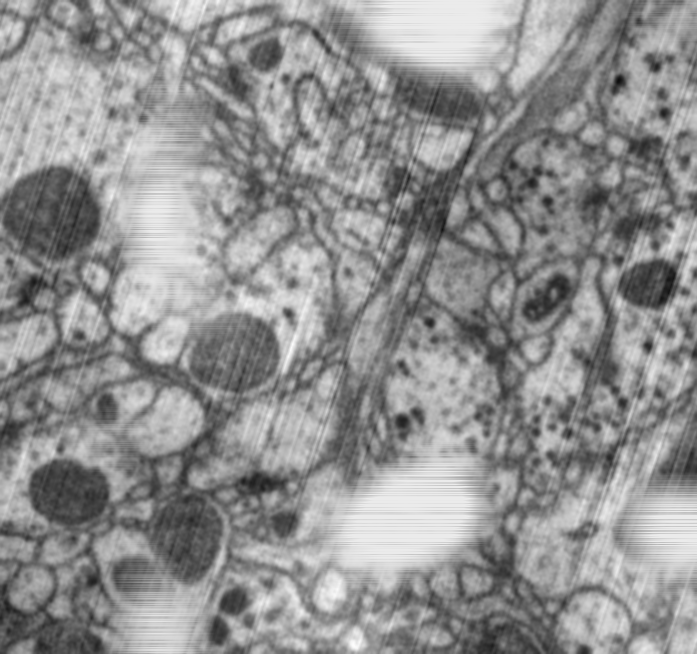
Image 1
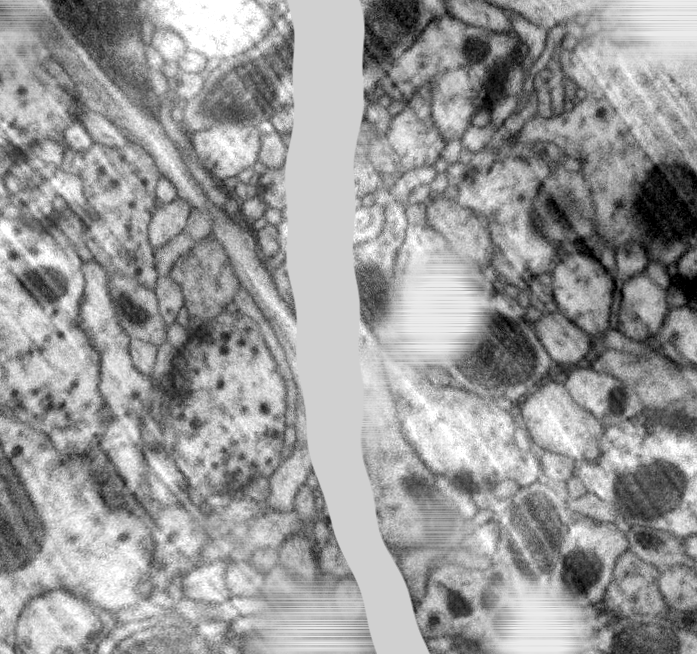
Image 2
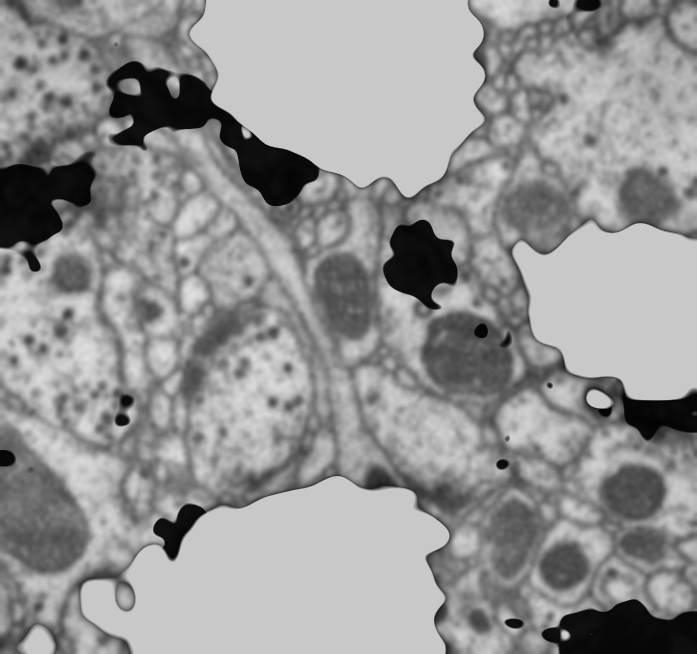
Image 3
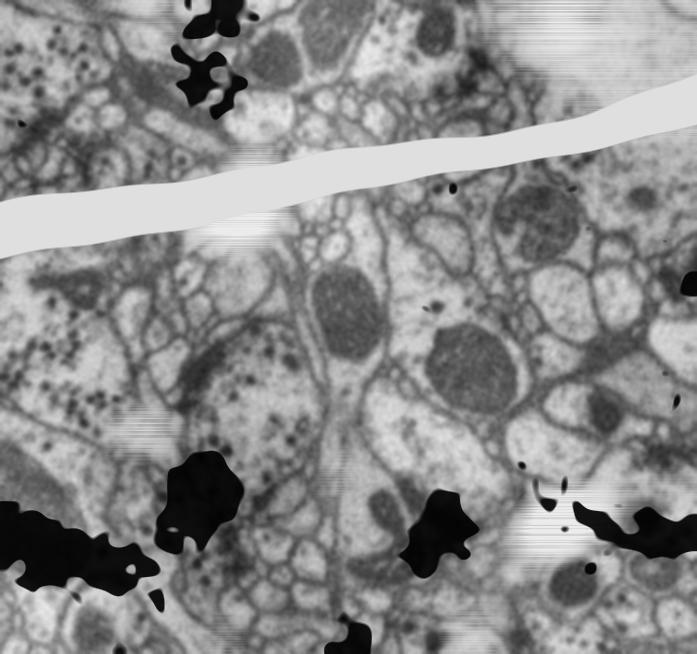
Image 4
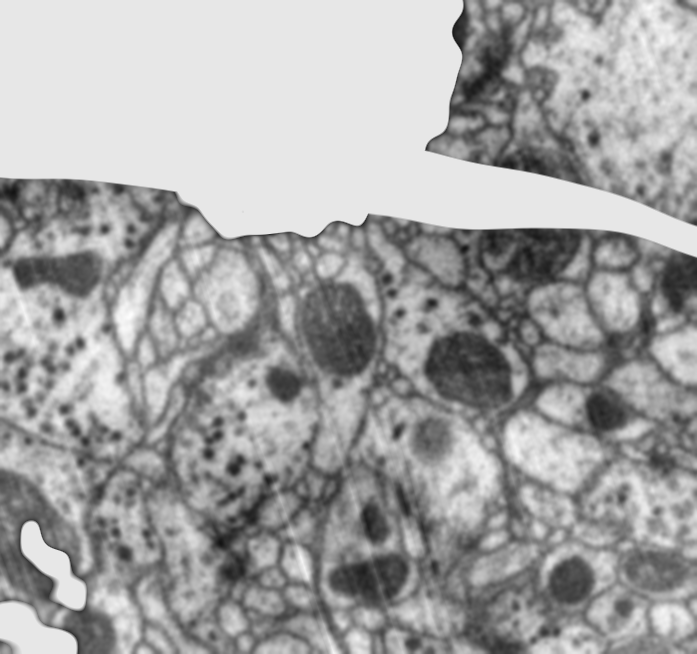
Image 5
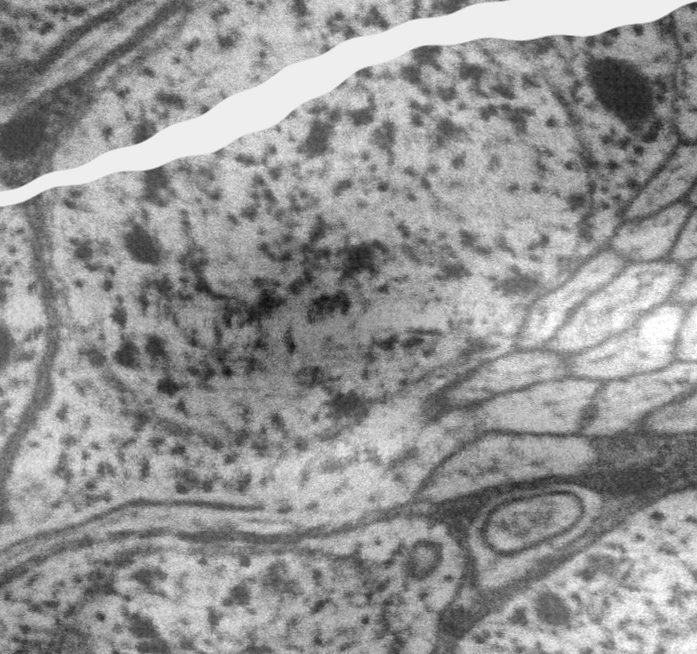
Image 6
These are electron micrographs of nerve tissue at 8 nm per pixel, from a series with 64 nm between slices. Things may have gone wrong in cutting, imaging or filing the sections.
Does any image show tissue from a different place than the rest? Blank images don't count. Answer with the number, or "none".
6

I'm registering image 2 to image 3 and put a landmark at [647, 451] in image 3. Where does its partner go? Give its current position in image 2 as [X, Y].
[667, 448]

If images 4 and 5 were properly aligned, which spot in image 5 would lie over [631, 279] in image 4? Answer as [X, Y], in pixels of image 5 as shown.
[628, 290]

